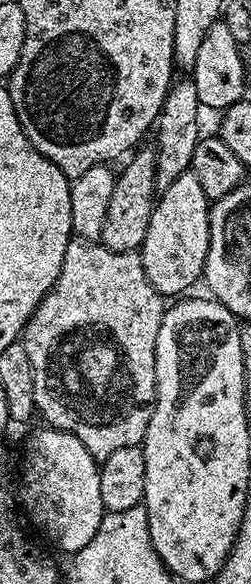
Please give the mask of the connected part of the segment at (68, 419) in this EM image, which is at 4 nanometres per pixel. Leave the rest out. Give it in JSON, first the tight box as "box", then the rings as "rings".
{"box":[22,236,165,460],"rings":[[[73,236],[64,247],[64,263],[62,268],[56,271],[54,284],[49,286],[46,296],[26,319],[22,331],[22,341],[30,356],[30,365],[34,367],[34,400],[39,417],[44,417],[49,427],[78,436],[78,440],[86,444],[88,451],[100,460],[118,448],[140,446],[146,436],[146,428],[150,424],[152,408],[156,405],[156,345],[158,328],[164,319],[165,309],[165,299],[153,288],[150,280],[146,280],[146,272],[142,268],[142,260],[137,251],[114,252],[101,246],[99,242],[88,242],[85,238]]]}

